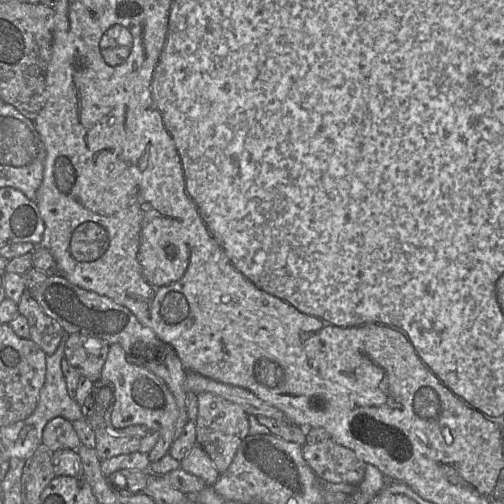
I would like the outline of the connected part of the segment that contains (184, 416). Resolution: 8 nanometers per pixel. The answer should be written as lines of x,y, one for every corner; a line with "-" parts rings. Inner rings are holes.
163,344
159,354
142,364
160,378
176,401
179,417
175,425
175,439
180,436
188,422
187,395
184,389
185,368
171,345

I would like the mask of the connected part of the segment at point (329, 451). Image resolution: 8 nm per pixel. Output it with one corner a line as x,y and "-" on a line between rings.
332,439
302,446
303,458
322,480
330,483
359,485
365,475
366,464
350,449

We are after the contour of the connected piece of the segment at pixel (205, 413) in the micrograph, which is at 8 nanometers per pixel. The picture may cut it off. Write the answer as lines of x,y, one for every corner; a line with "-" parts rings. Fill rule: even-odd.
210,392
197,394
198,415
196,420
197,444
209,455
219,474
227,471
238,447
249,435
249,420
245,410
218,395

